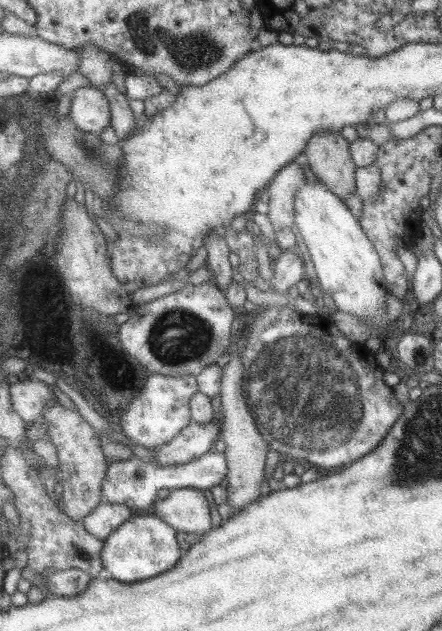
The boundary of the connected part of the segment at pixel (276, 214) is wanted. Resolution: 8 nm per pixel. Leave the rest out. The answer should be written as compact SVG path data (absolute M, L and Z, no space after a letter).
M292 160L284 165L268 183L264 190L267 197L267 213L274 232L284 228L291 229L294 225L294 195L305 179L302 165Z

